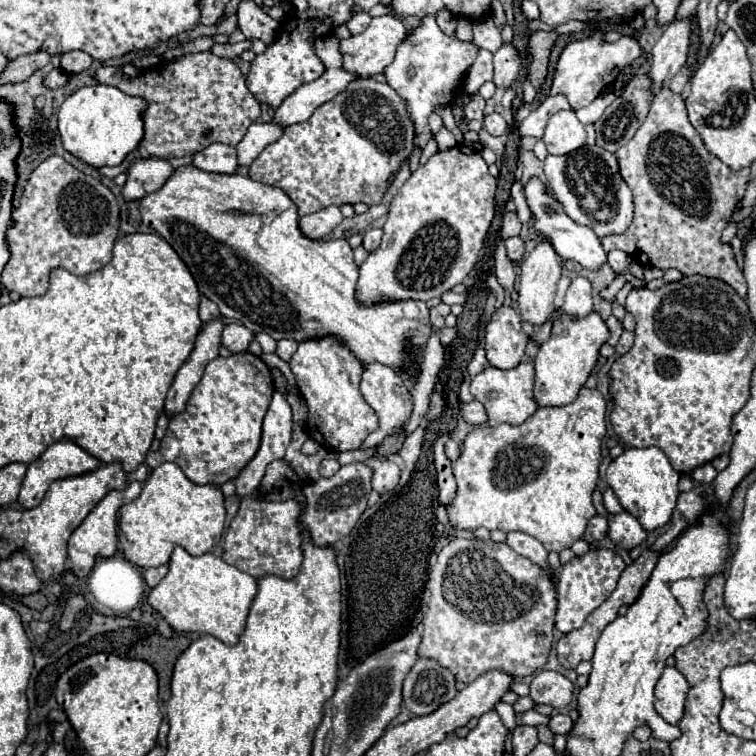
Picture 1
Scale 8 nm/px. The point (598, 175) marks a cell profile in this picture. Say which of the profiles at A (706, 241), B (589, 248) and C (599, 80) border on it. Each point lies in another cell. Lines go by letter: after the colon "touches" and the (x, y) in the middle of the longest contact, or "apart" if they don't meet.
A: touches (632, 199)
B: touches (574, 220)
C: apart

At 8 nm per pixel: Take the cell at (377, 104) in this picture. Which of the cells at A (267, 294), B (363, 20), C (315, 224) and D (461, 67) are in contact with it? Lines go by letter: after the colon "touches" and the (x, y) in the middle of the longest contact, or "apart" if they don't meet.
A: touches (278, 188)
B: apart
C: touches (320, 209)
D: touches (406, 110)

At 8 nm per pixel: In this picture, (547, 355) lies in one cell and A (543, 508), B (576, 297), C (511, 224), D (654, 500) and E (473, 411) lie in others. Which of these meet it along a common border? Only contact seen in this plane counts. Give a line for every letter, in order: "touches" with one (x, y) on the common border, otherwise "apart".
A: touches (565, 404)
B: touches (575, 316)
C: apart
D: apart
E: apart

